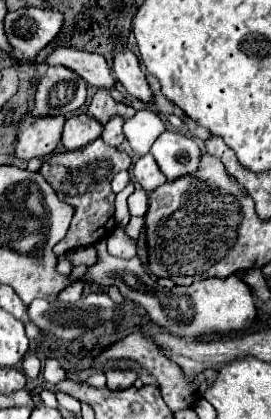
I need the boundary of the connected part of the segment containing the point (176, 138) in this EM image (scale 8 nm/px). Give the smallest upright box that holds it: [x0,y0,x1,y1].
[150,130,202,182]

